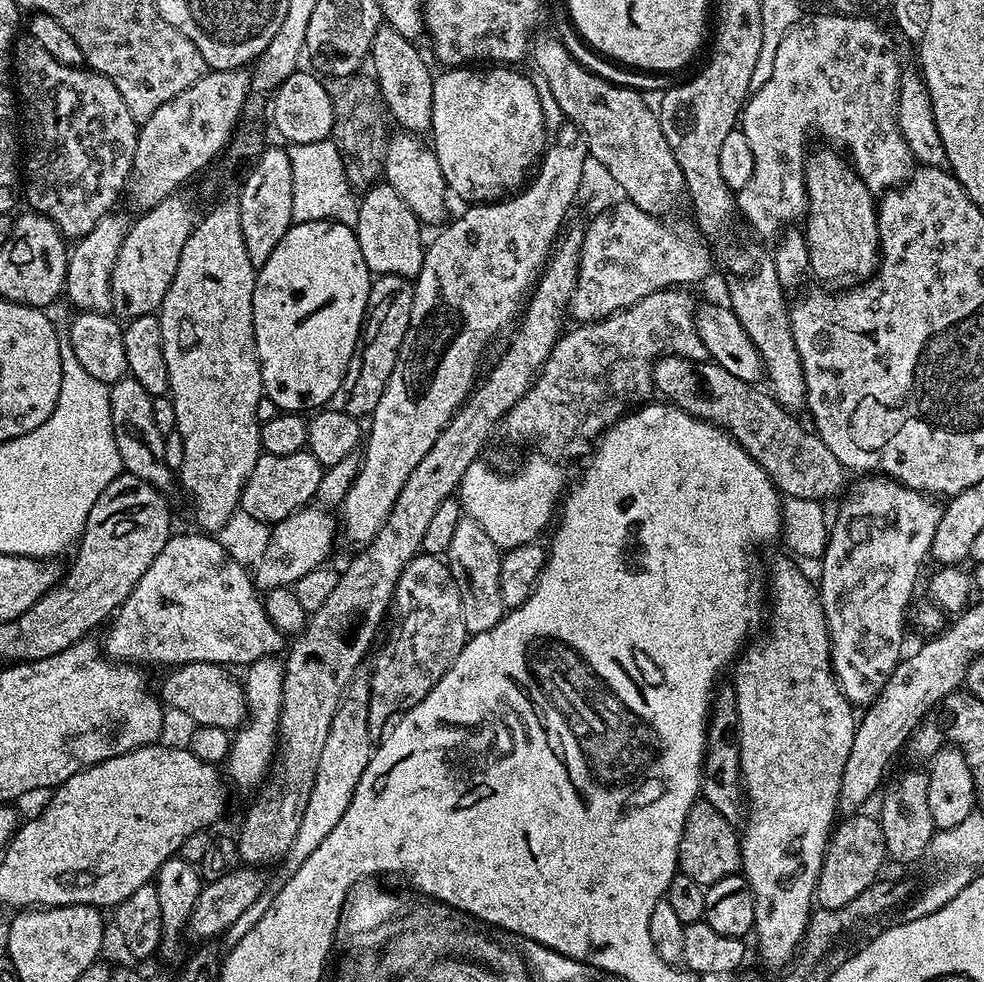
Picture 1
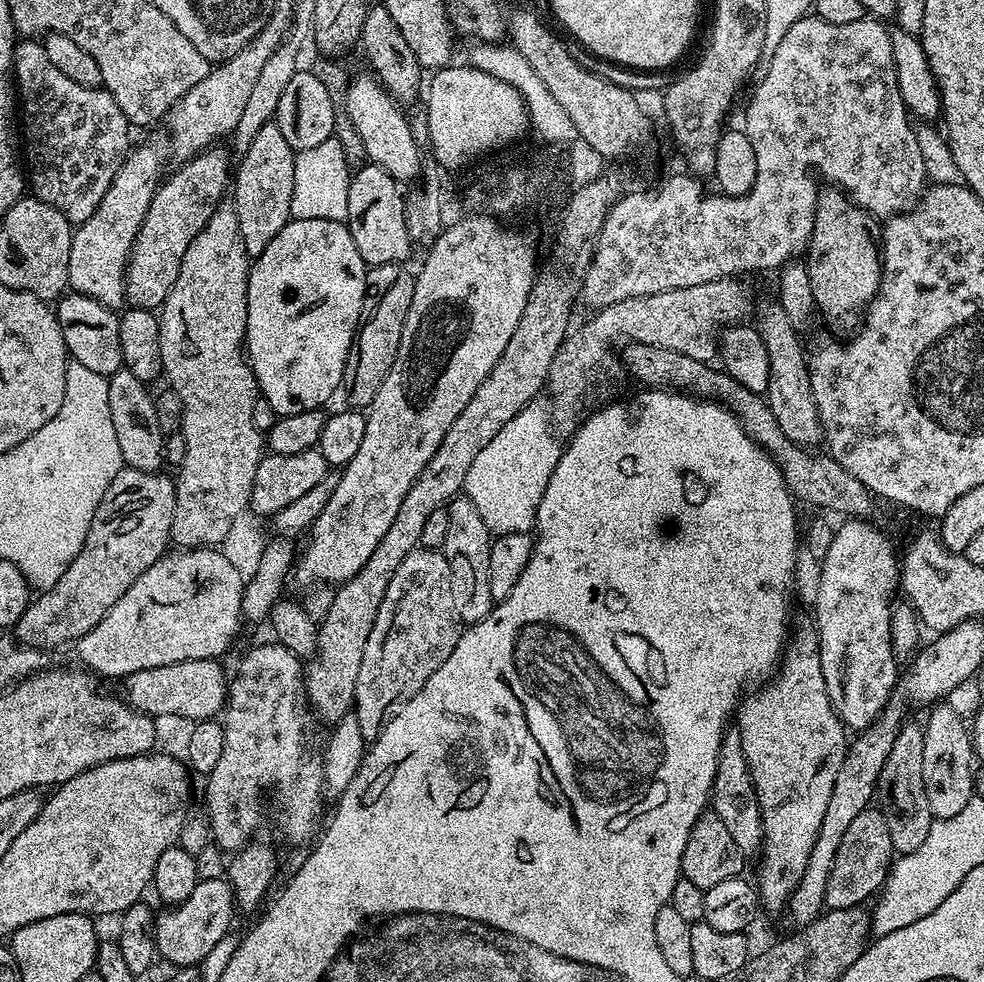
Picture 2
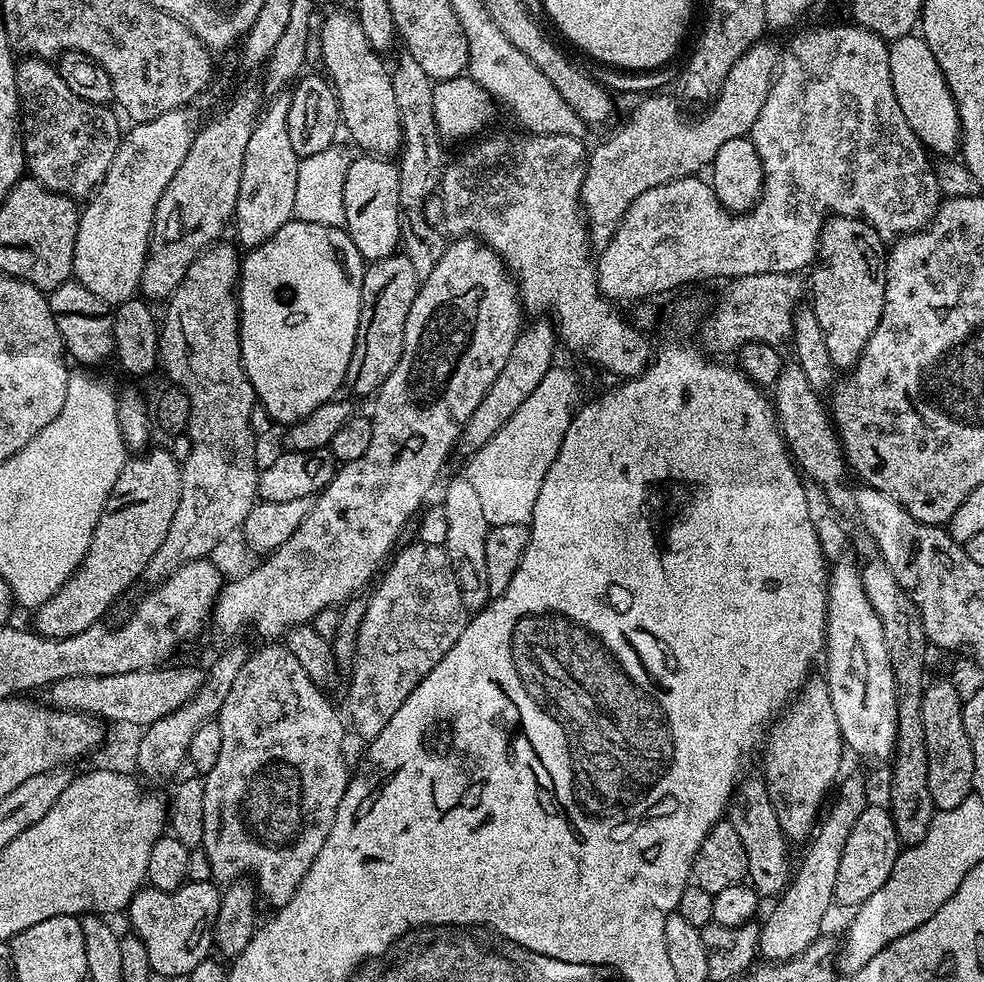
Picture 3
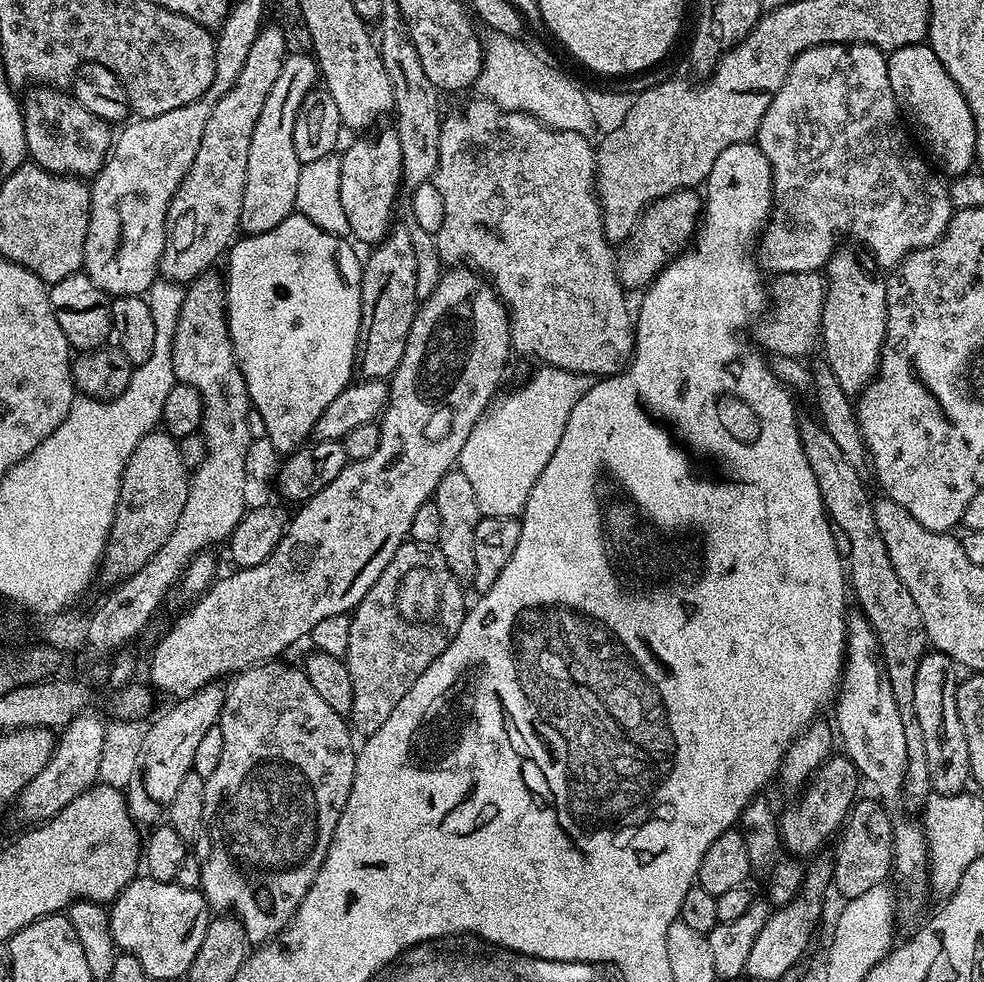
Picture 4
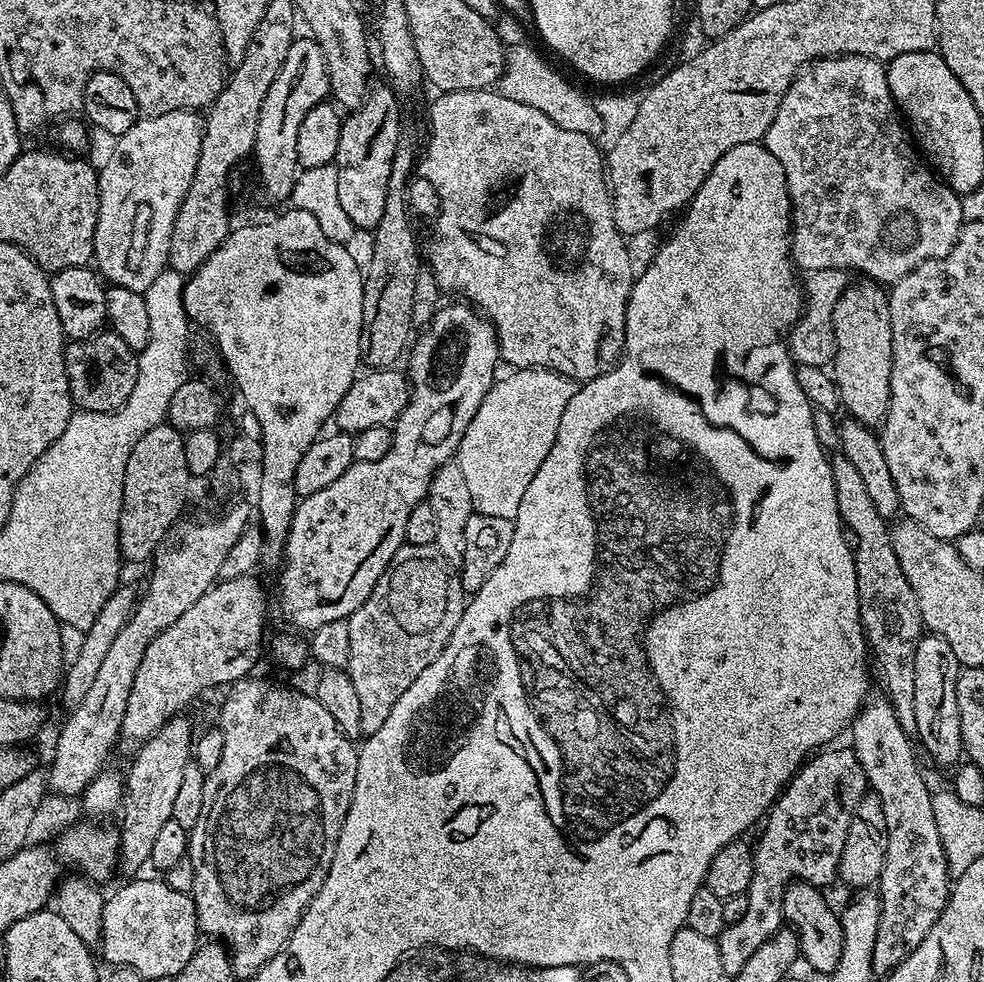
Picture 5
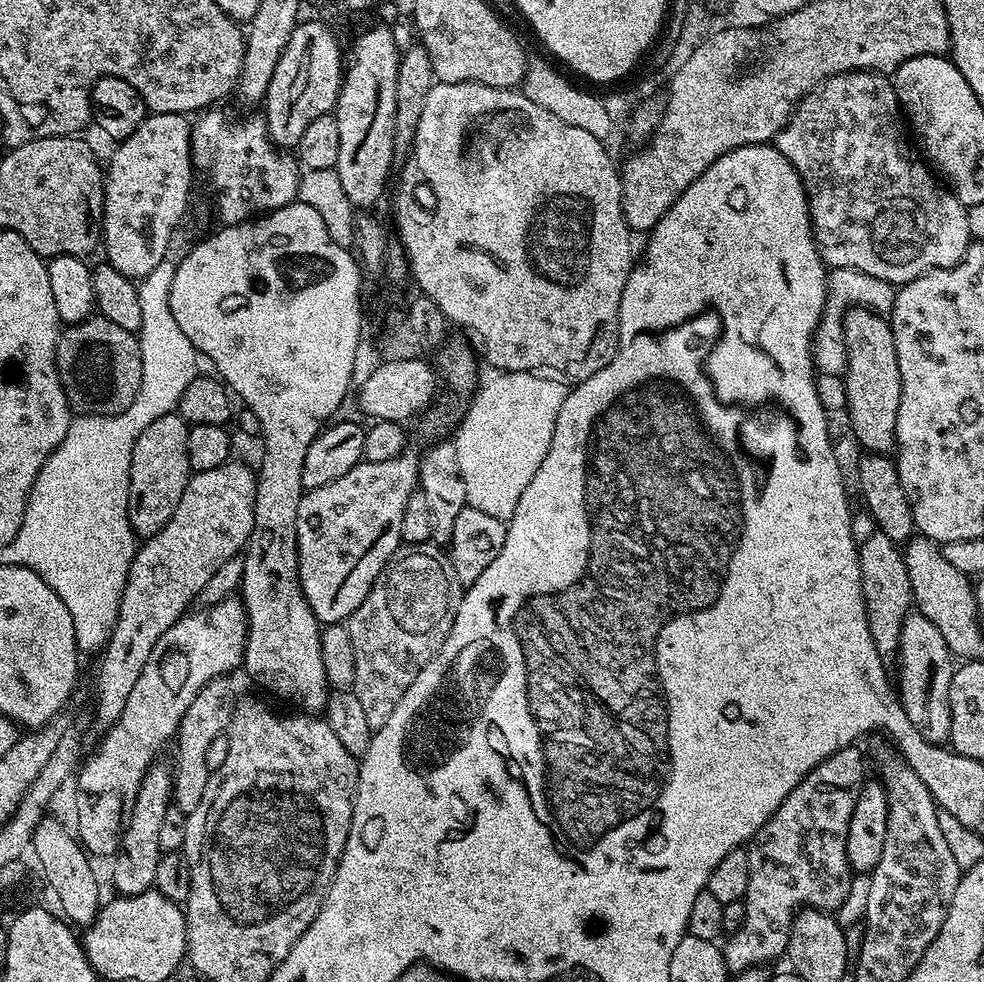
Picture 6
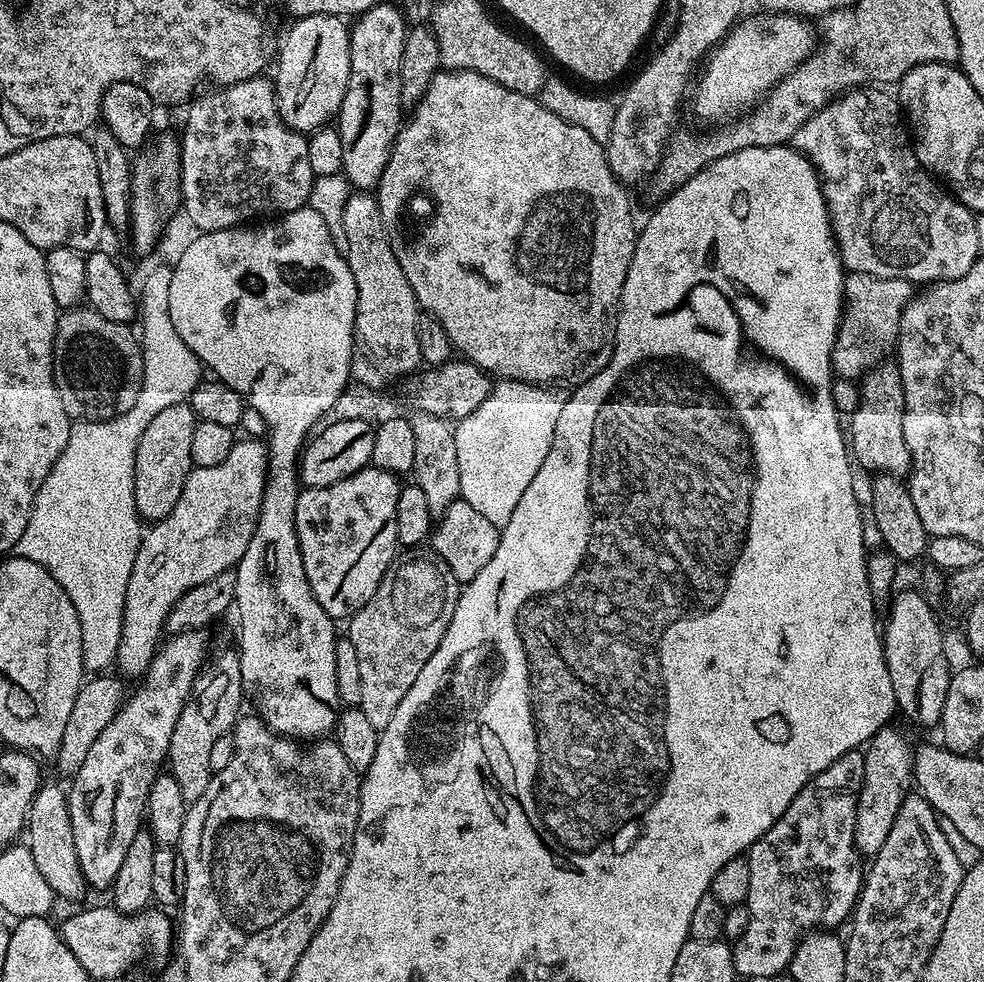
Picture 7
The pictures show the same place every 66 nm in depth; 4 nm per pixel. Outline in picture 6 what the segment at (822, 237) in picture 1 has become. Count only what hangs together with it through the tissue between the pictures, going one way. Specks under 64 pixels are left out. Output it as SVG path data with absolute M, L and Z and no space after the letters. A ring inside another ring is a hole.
M849 308L844 313L844 337L848 365L842 375L848 403L846 417L852 423L852 432L865 453L891 453L896 447L896 423L902 394L898 350L894 346L891 323L869 308Z

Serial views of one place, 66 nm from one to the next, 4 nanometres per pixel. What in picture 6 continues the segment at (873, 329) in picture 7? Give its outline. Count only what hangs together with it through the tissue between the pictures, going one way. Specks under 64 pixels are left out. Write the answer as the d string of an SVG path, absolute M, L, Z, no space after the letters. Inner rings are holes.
M833 268L828 274L828 297L824 303L824 313L816 327L816 335L812 337L812 358L820 372L834 374L843 373L848 365L848 350L844 337L844 313L857 306L869 308L879 314L892 311L892 303L896 300L897 285L886 282L882 278L874 278L870 274L862 274L862 270L853 268Z

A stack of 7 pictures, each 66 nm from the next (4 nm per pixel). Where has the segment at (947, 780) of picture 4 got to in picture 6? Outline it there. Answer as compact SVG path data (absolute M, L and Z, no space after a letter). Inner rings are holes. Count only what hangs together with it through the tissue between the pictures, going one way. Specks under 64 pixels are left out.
M909 614L902 626L898 669L900 705L906 710L910 722L931 744L943 745L950 734L950 682L954 671L954 657L948 651L946 638L938 634L938 626L930 618Z

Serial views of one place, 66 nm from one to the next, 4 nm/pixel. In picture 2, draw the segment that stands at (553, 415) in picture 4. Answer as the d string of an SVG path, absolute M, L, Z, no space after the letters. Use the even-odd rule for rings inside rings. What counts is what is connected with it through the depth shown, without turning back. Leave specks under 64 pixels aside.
M540 398L533 400L518 415L510 418L510 422L506 422L506 426L502 426L502 430L498 430L498 434L494 434L492 441L481 450L478 458L474 458L470 474L466 474L463 495L474 502L474 510L482 514L482 522L486 522L489 532L496 536L531 533L535 529L536 511L542 502L542 494L550 482L550 474L554 474L554 466L558 466L560 461L562 444L561 441L556 441L556 436L552 433L552 420L542 401Z

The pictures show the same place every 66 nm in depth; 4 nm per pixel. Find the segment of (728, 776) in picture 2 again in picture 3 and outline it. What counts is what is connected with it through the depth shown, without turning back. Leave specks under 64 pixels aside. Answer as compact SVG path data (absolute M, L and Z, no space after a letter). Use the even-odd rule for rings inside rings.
M763 779L737 783L732 789L732 799L728 801L726 819L737 831L738 838L745 847L749 883L763 897L774 898L780 895L791 880L792 862L788 860L788 842L784 839L784 832L774 814L774 806Z

